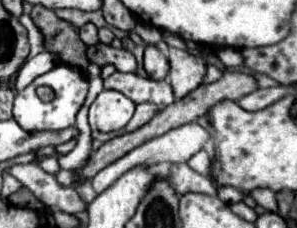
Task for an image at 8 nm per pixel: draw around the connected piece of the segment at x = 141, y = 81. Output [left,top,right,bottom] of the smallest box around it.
[105,71,175,105]

